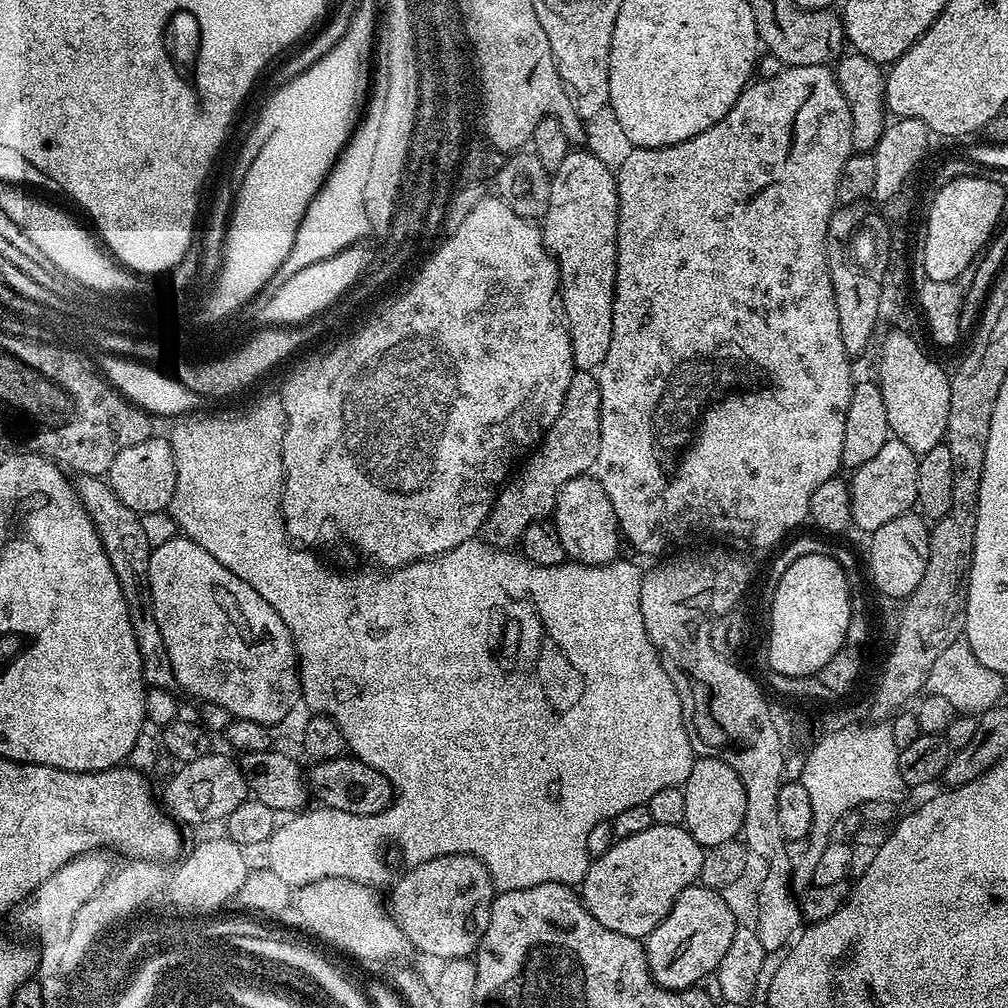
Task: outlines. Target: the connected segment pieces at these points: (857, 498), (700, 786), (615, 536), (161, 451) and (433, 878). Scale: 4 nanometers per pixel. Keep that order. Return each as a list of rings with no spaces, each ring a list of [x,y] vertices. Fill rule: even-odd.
[[[890,438],[862,466],[858,466],[851,473],[850,487],[852,489],[852,523],[864,534],[871,534],[878,530],[878,526],[886,526],[890,518],[905,516],[913,511],[918,494],[918,466],[920,465],[918,453],[910,450],[906,442]]]
[[[711,758],[697,759],[690,770],[690,778],[682,787],[686,798],[683,827],[704,849],[736,840],[741,835],[748,799],[738,774],[726,766],[726,762]]]
[[[585,474],[570,478],[556,495],[554,523],[565,557],[577,564],[611,564],[621,555],[622,537],[614,506],[606,498],[606,490],[597,482],[595,475]]]
[[[153,434],[146,442],[137,442],[135,446],[126,446],[110,462],[110,470],[106,473],[106,481],[114,494],[122,500],[123,505],[141,514],[146,512],[162,512],[171,505],[176,485],[176,467],[174,466],[174,450],[171,439]]]
[[[444,856],[434,858],[432,861],[422,862],[421,864],[409,867],[404,877],[397,882],[392,888],[392,904],[390,900],[390,911],[396,925],[404,931],[409,945],[418,953],[425,952],[428,956],[437,956],[437,961],[443,962],[445,960],[458,960],[461,958],[468,958],[475,953],[477,944],[480,943],[482,934],[486,930],[486,922],[490,922],[489,910],[492,909],[492,901],[494,899],[494,889],[492,887],[492,879],[488,873],[489,865],[483,860],[474,858],[473,856]]]

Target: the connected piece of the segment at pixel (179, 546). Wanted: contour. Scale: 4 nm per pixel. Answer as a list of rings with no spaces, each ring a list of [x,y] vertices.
[[[183,534],[172,536],[169,541],[153,547],[148,553],[148,597],[152,600],[152,613],[158,622],[162,642],[165,644],[167,640],[172,640],[172,652],[170,653],[170,648],[166,648],[170,667],[175,672],[204,672],[204,702],[215,702],[218,706],[225,708],[235,719],[258,722],[265,726],[282,723],[295,710],[296,703],[298,705],[301,703],[296,647],[292,644],[290,630],[286,630],[286,622],[278,618],[274,606],[270,606],[270,602],[266,602],[266,598],[262,598],[262,594],[254,590],[254,586],[242,582],[238,574],[230,574],[230,570],[226,570],[226,566],[222,566],[222,562],[218,562],[218,558],[210,554],[210,550],[202,550],[202,546],[198,546],[189,536]]]

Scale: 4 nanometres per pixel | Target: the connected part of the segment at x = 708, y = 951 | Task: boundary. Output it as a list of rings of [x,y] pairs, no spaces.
[[[699,883],[691,884],[674,902],[670,914],[658,922],[658,926],[644,944],[648,955],[648,969],[658,986],[681,992],[683,988],[695,988],[713,975],[726,955],[734,939],[738,920],[732,908],[714,888],[705,888]]]

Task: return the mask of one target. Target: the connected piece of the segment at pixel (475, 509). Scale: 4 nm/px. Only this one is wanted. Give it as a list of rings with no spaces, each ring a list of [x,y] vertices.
[[[485,198],[479,200],[464,221],[447,235],[440,240],[435,259],[420,273],[419,280],[407,284],[404,293],[377,320],[370,321],[349,340],[330,349],[317,364],[304,364],[297,372],[290,373],[282,390],[279,389],[278,395],[287,405],[291,420],[287,440],[282,442],[288,465],[288,478],[284,483],[288,489],[284,491],[280,508],[286,510],[288,516],[284,531],[292,529],[292,536],[316,543],[331,536],[346,535],[380,560],[386,558],[387,563],[399,563],[399,557],[411,558],[418,553],[441,556],[454,550],[454,546],[462,546],[462,542],[477,539],[492,503],[509,479],[508,463],[519,461],[525,453],[535,449],[554,418],[558,418],[566,390],[570,390],[574,365],[568,326],[558,303],[560,271],[548,253],[541,229],[535,223],[526,222],[523,216],[516,216],[503,200]]]

